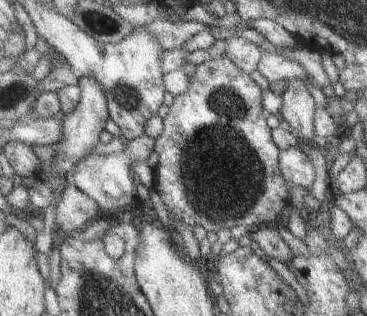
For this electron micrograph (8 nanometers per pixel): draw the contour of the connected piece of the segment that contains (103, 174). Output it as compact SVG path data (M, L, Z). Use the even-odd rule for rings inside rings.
M144 134L133 141L129 141L122 152L101 156L92 154L88 159L81 160L77 164L77 170L69 177L69 182L74 184L89 198L97 202L102 213L113 210L135 210L138 206L135 178L133 178L133 164L135 162L146 163L149 156L156 148L156 139Z

